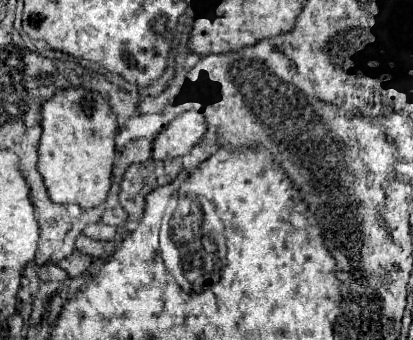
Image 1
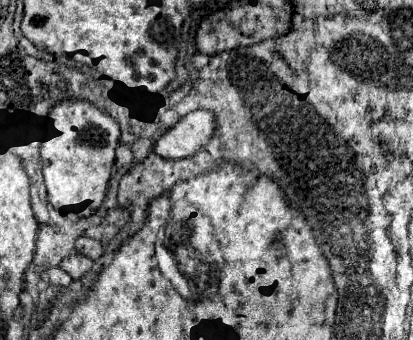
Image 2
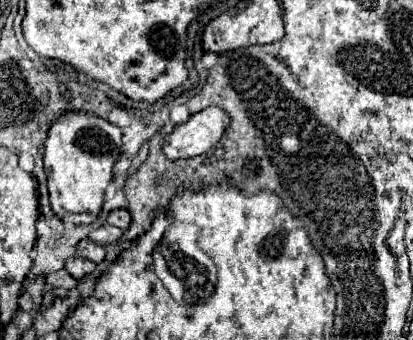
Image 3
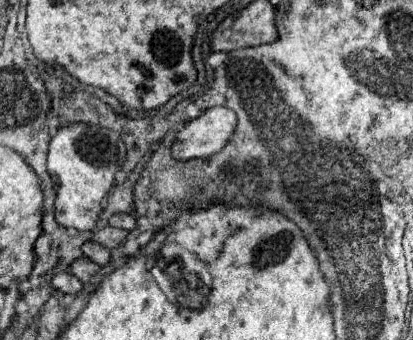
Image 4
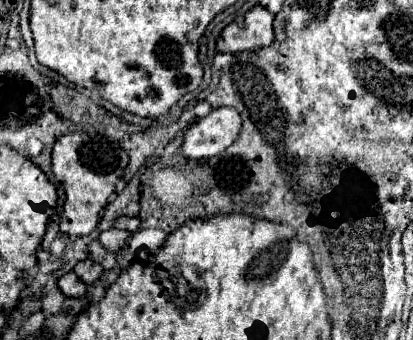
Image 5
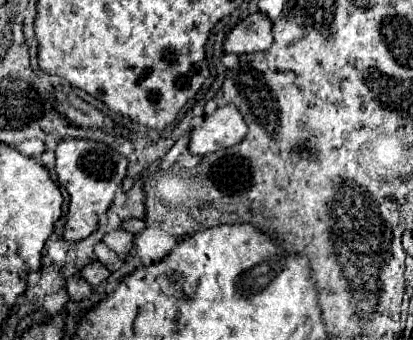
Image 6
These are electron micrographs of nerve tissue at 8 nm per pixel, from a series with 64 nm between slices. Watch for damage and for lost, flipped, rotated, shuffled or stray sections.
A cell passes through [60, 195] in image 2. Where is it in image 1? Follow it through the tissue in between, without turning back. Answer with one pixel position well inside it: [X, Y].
[76, 156]

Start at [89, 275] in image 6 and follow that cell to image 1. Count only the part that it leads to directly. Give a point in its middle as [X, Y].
[78, 263]

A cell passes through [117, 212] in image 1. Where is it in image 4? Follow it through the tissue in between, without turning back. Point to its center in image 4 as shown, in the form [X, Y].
[126, 222]

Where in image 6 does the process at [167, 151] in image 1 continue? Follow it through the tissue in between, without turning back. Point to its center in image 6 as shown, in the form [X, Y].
[226, 128]

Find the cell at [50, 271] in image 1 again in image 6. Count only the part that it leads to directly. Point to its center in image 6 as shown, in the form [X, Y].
[78, 290]

